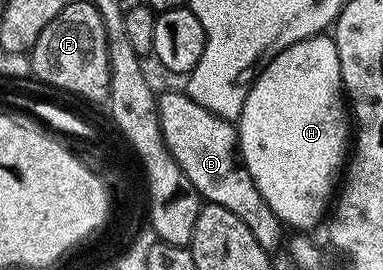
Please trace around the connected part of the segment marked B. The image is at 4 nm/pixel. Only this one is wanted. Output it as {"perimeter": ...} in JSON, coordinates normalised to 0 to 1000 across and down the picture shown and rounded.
{"perimeter":[[[480,333],[418,341],[410,370],[410,415],[415,419],[415,463],[426,493],[426,522],[457,581],[467,626],[488,641],[488,670],[509,685],[535,752],[582,759],[655,863],[666,863],[666,893],[697,933],[721,933],[718,922],[734,900],[734,856],[739,830],[723,793],[687,744],[687,715],[666,685],[666,670],[645,641],[640,607],[632,604],[624,570],[624,485],[601,444],[572,433],[530,389],[499,374],[499,359]]]}

